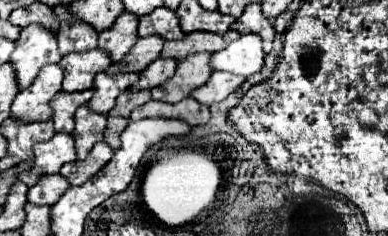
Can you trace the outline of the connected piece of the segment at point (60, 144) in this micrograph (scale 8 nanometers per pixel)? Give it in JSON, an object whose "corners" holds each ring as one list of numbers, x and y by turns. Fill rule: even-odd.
{"corners":[[56,134,48,142,34,146,34,166,28,172,22,172,18,178,32,188,40,176,58,174,64,164,74,160,74,138,70,134]]}

